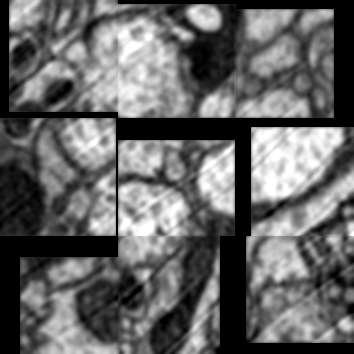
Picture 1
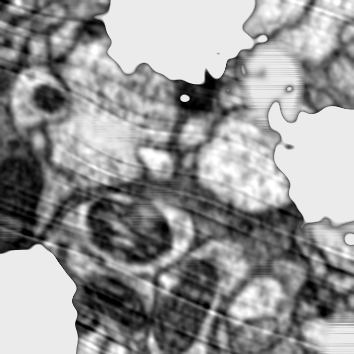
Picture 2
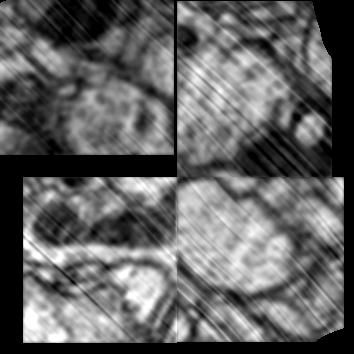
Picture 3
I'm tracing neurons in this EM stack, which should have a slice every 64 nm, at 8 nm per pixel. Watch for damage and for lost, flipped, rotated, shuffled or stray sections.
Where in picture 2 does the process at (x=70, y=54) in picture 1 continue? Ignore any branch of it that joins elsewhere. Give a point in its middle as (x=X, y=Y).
(x=62, y=38)

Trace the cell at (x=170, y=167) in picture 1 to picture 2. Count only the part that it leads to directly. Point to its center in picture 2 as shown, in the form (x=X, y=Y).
(x=160, y=170)

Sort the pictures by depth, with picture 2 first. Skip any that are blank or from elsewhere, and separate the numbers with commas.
2, 3, 1

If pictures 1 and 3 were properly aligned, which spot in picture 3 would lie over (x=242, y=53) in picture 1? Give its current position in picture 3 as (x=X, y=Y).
(x=317, y=186)

